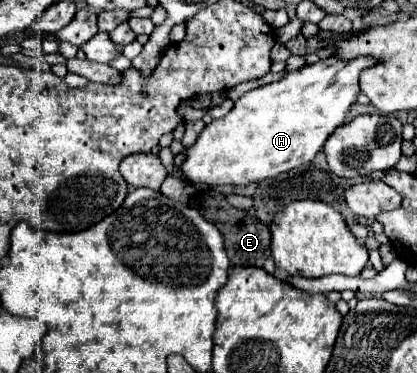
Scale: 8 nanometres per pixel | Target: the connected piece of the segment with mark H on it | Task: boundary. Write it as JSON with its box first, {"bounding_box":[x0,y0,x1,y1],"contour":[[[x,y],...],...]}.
{"bounding_box":[180,55,376,185],"contour":[[[330,55],[326,59],[320,59],[318,63],[290,71],[280,81],[248,91],[244,97],[240,97],[234,103],[232,111],[226,117],[214,119],[210,125],[206,125],[198,141],[190,149],[186,149],[186,161],[180,167],[184,177],[190,183],[204,183],[204,185],[248,185],[268,177],[276,177],[304,163],[310,163],[316,157],[316,153],[324,147],[326,139],[338,127],[344,125],[346,115],[350,113],[352,105],[360,95],[360,81],[358,81],[360,73],[370,65],[376,65],[376,59],[356,57],[344,61]]]}

